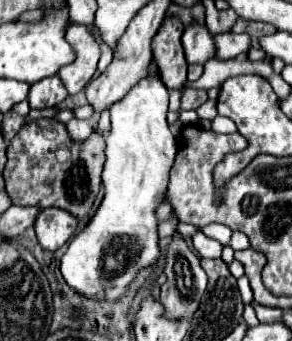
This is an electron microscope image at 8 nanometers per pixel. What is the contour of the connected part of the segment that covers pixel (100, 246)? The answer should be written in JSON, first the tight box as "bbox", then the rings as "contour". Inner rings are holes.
{"bbox":[61,76,177,302],"contour":[[[159,76],[141,80],[123,100],[111,106],[111,132],[105,138],[107,162],[103,168],[103,188],[105,196],[95,216],[87,226],[71,240],[69,250],[61,258],[63,280],[81,296],[105,302],[119,302],[137,272],[159,262],[161,246],[157,234],[157,216],[155,210],[163,202],[163,196],[169,186],[171,164],[175,162],[177,144],[167,124],[168,89],[161,84]],[[115,238],[135,238],[139,252],[129,260],[123,274],[107,274],[101,268],[105,248]]]}

